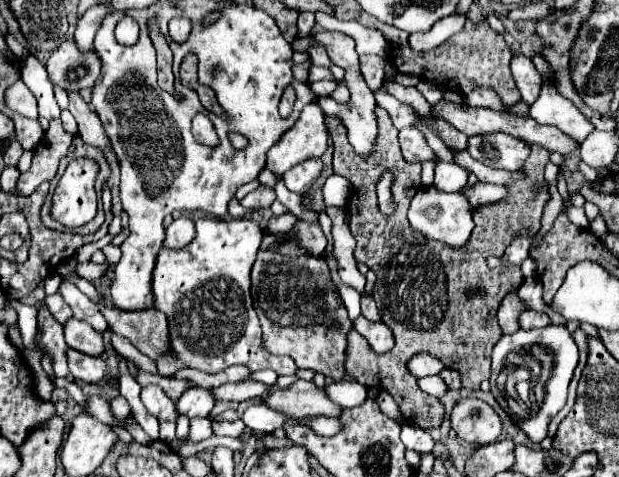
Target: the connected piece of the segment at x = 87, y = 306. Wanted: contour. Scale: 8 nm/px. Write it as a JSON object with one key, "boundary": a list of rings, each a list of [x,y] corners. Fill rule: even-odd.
{"boundary":[[[63,283],[59,291],[61,291],[63,299],[69,303],[75,319],[81,319],[81,321],[89,323],[97,333],[103,333],[109,327],[107,321],[105,321],[105,317],[99,311],[99,307],[93,301],[89,301],[87,295],[83,295],[77,289],[75,283]]]}

